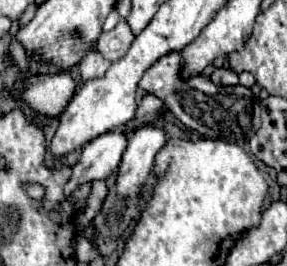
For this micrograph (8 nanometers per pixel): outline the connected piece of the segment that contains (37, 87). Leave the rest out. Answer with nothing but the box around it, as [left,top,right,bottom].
[17,74,75,116]

